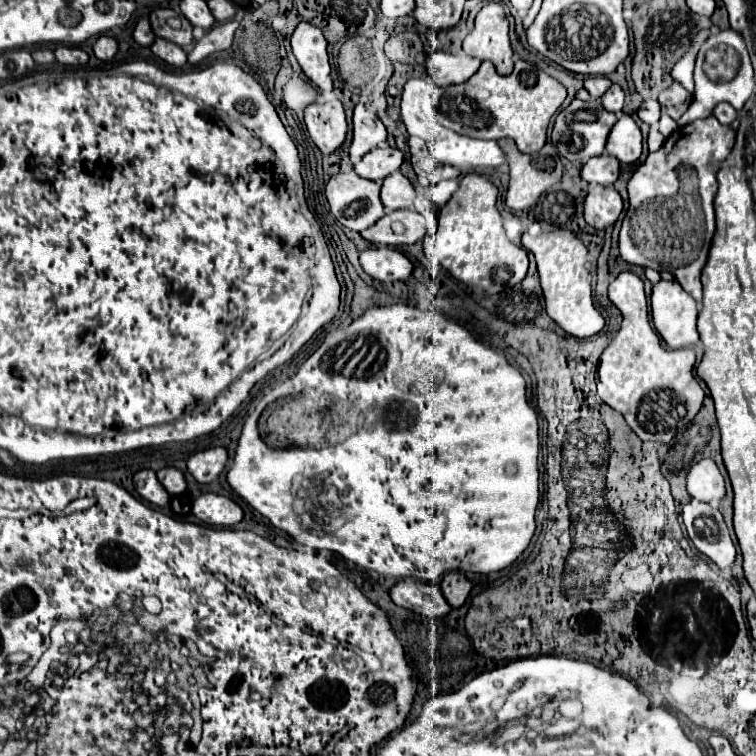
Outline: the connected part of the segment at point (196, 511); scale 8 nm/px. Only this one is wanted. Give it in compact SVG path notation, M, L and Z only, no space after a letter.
M203 493L193 501L193 515L213 527L231 527L243 519L243 509L225 495Z

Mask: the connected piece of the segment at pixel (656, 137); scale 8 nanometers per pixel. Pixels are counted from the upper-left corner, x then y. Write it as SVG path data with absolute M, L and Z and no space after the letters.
M658 125L650 127L649 134L647 137L647 145L650 152L657 151L661 148L665 142L665 137L660 133Z

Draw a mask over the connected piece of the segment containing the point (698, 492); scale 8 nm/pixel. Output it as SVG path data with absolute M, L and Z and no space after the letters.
M699 459L687 471L687 491L691 497L717 505L725 495L725 481L713 459Z

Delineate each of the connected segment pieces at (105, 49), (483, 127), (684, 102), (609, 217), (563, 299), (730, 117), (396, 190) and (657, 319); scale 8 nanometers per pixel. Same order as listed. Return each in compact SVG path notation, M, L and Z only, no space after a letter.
M101 35L101 37L95 41L95 45L93 45L93 53L95 53L97 59L109 61L109 59L113 59L115 53L117 53L117 41L115 41L113 37L109 37L109 35Z
M517 59L515 69L511 75L499 75L489 61L483 61L479 71L465 83L465 85L451 85L441 89L439 97L439 107L437 107L437 119L443 127L467 135L467 137L477 137L477 139L503 139L509 137L515 141L521 153L532 155L537 153L545 141L547 141L547 125L553 117L553 113L563 105L567 97L567 89L551 75L545 71L537 69L535 65Z
M673 83L673 85L667 87L665 91L661 91L659 103L665 107L665 111L667 111L673 119L679 119L679 117L687 111L687 107L689 107L689 103L691 103L691 93Z
M593 185L585 197L585 221L595 229L605 229L613 225L623 209L621 195L613 185Z
M555 229L551 233L543 233L539 237L531 237L523 233L521 237L523 247L531 251L537 259L537 271L541 279L541 289L545 297L545 309L547 315L569 335L579 339L589 339L597 335L605 319L601 313L593 307L593 295L591 295L591 283L589 283L589 271L585 267L587 263L587 247L581 239L577 239L567 229Z
M719 103L715 109L713 109L713 117L721 123L721 125L731 125L737 117L737 111L729 105L729 103Z
M395 171L389 177L385 177L381 187L381 201L387 211L413 209L415 199L417 199L417 193L411 181L401 171Z
M659 281L653 285L651 317L661 339L671 349L697 345L697 313L697 301L677 281Z

